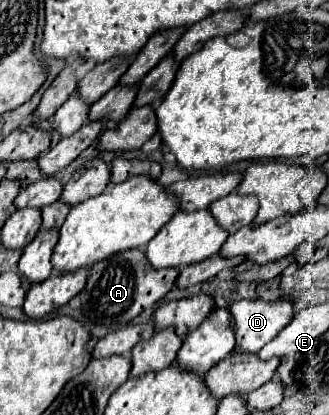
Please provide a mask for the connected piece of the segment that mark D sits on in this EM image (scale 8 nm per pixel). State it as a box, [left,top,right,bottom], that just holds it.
[229,299,293,353]

